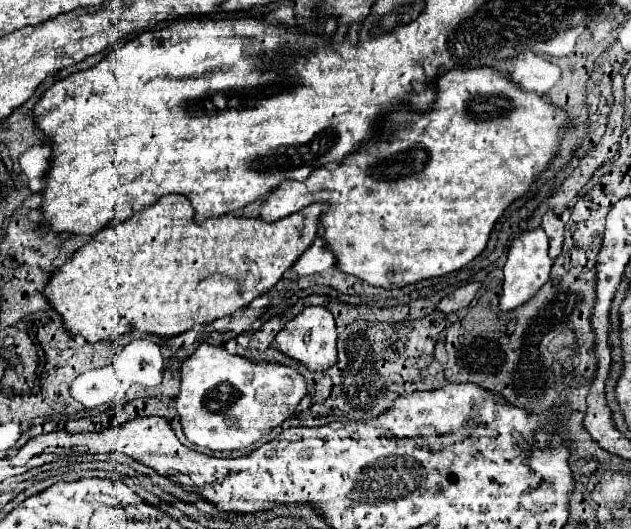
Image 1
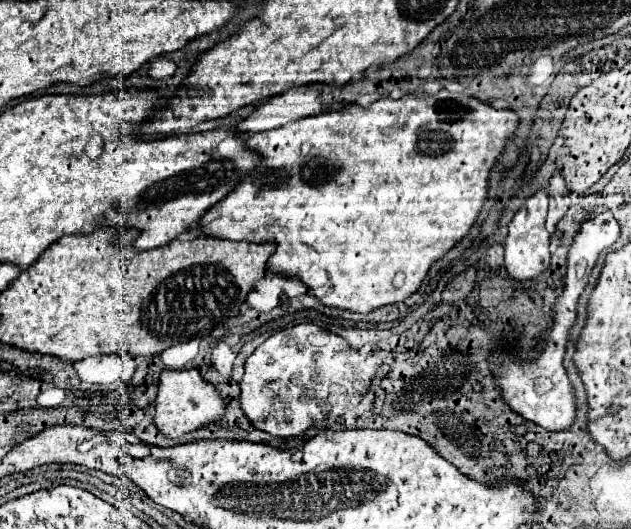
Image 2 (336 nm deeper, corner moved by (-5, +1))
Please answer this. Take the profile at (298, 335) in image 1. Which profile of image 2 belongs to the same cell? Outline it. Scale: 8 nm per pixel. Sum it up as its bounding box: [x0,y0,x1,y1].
[238,322,380,440]

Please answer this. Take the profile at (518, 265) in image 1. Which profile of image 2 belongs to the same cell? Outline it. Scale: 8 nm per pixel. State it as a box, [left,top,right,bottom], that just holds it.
[504,190,550,280]

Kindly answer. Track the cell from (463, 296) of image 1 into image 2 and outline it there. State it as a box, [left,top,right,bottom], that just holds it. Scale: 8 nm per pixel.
[442,268,476,302]

